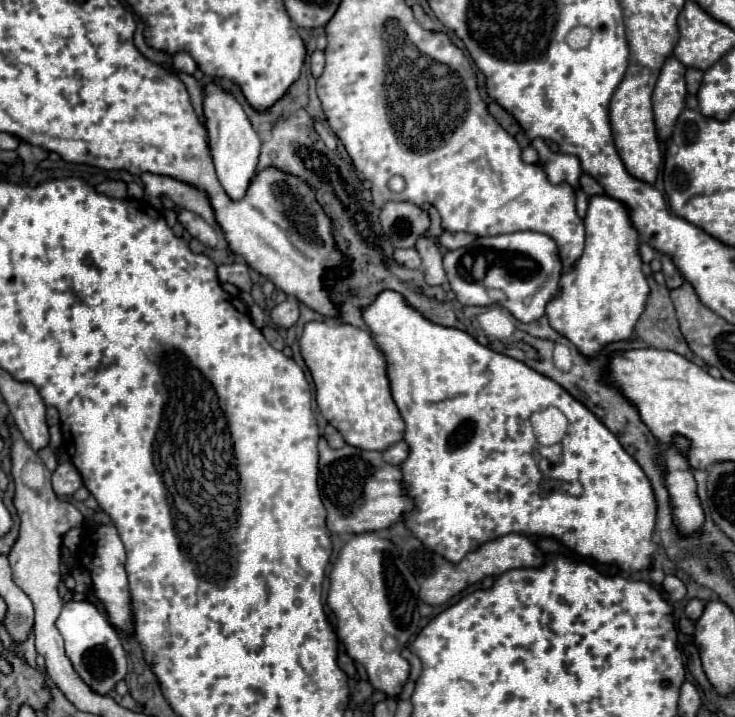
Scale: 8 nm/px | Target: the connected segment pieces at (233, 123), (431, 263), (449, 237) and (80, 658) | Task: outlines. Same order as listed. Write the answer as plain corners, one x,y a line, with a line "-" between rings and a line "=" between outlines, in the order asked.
207,85
205,97
203,97
203,113
207,117
205,129
207,129
207,145
211,151
211,159
215,163
217,179
225,193
233,199
239,201
245,197
247,187
251,179
257,173
257,161
261,153
261,143
257,133
253,131
243,107
233,99
229,93
219,89
217,85
=
421,237
421,241
417,241
415,249
419,251
421,261
423,261
425,281
429,285
445,283
445,271
443,271
443,263
441,263
443,257
441,257
437,243
433,243
433,239
429,239
429,237
=
443,231
439,237
439,243
445,249
459,249
461,245
469,245
469,241
475,241
473,235
467,233
451,233
451,231
=
69,601
63,605
63,611
57,619
57,629
65,639
65,653
81,679
91,689
97,689
97,693
111,693
115,683
121,681
127,673
127,657
121,639
107,617
101,615
93,603

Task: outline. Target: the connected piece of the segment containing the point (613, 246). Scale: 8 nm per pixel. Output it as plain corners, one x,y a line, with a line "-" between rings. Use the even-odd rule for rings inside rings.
597,195
589,199
589,209
585,217
585,251
575,267
565,273
559,281
559,295
547,303
549,325
563,337
567,337
583,357
597,357
597,353
615,341
633,341
635,323
645,311
645,303
649,297
649,283
641,273
641,257
639,257
639,235
629,221
629,211
619,201

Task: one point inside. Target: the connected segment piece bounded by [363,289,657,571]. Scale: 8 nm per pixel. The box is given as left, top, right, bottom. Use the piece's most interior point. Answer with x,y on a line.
475,471

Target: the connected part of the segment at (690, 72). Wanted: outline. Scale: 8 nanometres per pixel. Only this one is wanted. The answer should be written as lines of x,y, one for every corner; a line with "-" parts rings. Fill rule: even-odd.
687,69
687,75
685,75
685,81
687,81
687,91
691,95
697,93
699,85
701,85
701,77
703,77
703,71
699,69

